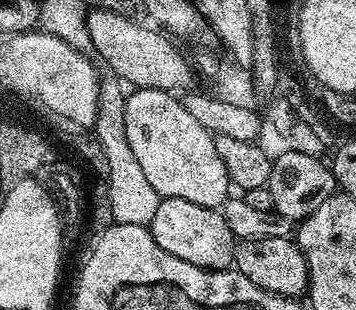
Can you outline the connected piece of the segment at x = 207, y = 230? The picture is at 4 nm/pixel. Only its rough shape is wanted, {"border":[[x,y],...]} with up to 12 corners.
{"border":[[160,198],[149,230],[165,253],[209,271],[237,240],[218,210]]}

